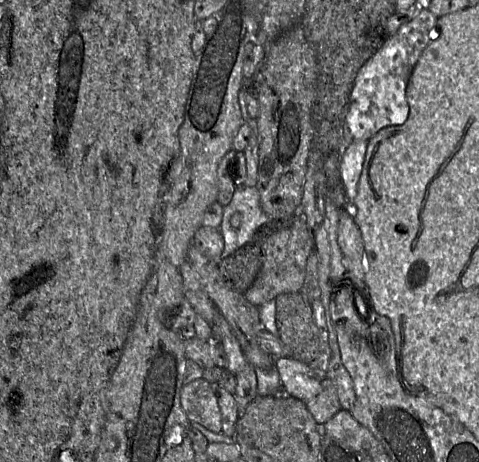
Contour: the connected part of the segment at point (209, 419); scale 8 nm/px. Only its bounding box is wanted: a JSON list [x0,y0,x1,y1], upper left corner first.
[181,378,222,432]

